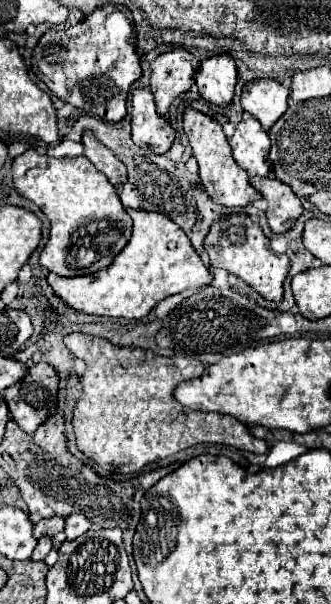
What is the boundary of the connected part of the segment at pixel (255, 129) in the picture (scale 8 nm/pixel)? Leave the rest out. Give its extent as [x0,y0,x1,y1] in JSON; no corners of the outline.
[230,117,270,177]

